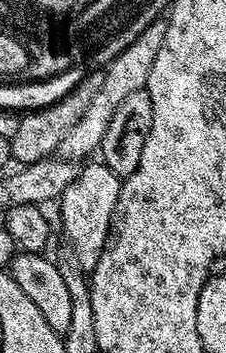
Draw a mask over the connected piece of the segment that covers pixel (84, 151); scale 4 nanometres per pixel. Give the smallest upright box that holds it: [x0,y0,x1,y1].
[58,19,167,163]

